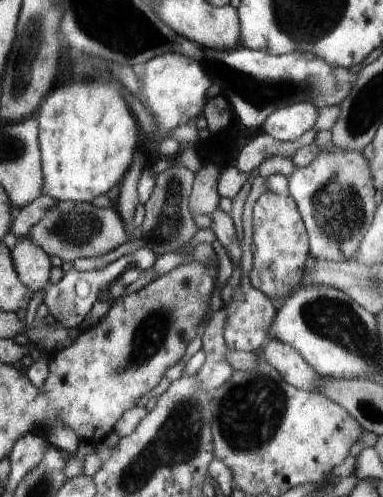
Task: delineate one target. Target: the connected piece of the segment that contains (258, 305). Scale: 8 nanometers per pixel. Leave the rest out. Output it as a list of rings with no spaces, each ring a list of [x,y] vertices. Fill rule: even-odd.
[[[248,273],[242,275],[231,302],[223,306],[227,311],[224,337],[230,351],[256,352],[256,349],[260,349],[268,341],[268,330],[271,329],[278,313],[270,300],[266,294],[252,286]]]

